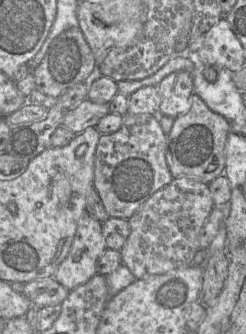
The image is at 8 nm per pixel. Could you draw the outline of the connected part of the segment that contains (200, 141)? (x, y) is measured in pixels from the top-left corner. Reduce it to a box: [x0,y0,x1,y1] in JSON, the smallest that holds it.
[166,93,230,184]

